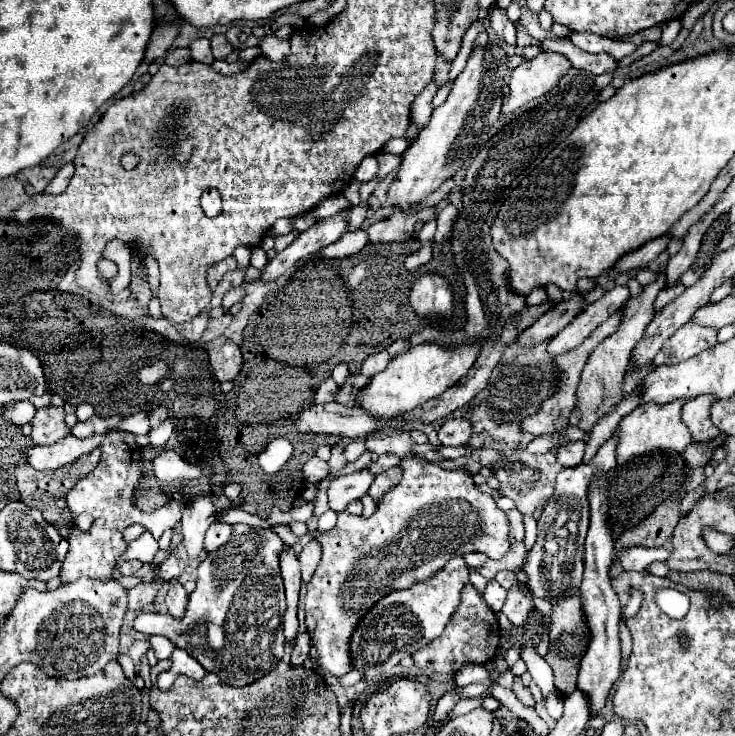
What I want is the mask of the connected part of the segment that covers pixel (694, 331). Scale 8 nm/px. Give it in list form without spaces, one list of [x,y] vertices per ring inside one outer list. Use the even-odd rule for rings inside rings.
[[[692,319],[680,327],[674,335],[668,337],[668,343],[658,351],[654,357],[654,365],[676,365],[680,361],[690,359],[692,355],[712,347],[716,343],[718,329],[714,327],[700,327],[698,323],[692,323]]]

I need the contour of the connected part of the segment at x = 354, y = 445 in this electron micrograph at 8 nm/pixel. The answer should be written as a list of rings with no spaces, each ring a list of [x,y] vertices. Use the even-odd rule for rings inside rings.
[[[352,441],[352,443],[346,447],[346,451],[344,451],[346,461],[356,461],[364,451],[366,451],[364,441]]]

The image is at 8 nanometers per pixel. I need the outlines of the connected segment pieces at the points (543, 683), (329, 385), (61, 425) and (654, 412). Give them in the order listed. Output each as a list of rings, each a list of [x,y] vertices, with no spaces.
[[[526,647],[522,651],[522,661],[528,667],[528,673],[532,675],[532,679],[538,683],[538,687],[542,689],[544,697],[548,697],[552,691],[556,691],[554,687],[554,679],[552,679],[552,669],[550,665],[544,661],[544,657],[538,655],[538,651],[534,647]]]
[[[328,377],[328,379],[320,385],[320,389],[316,391],[316,403],[332,403],[332,401],[336,401],[338,389],[340,389],[340,387],[334,383],[334,379]]]
[[[42,407],[32,419],[32,441],[34,445],[50,445],[70,435],[68,425],[64,423],[64,409],[60,407]]]
[[[676,401],[676,403],[666,403],[666,405],[658,405],[658,403],[642,403],[640,407],[636,407],[630,415],[626,415],[620,425],[616,427],[616,435],[620,437],[618,443],[618,465],[624,465],[628,459],[634,459],[638,455],[644,453],[652,453],[652,451],[684,451],[690,443],[690,431],[688,427],[684,427],[680,411],[682,411],[684,403]]]

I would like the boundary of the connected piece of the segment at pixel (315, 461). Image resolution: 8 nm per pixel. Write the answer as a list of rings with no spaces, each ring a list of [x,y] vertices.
[[[312,457],[306,465],[304,465],[304,479],[308,483],[320,483],[330,479],[330,465],[318,457]]]

